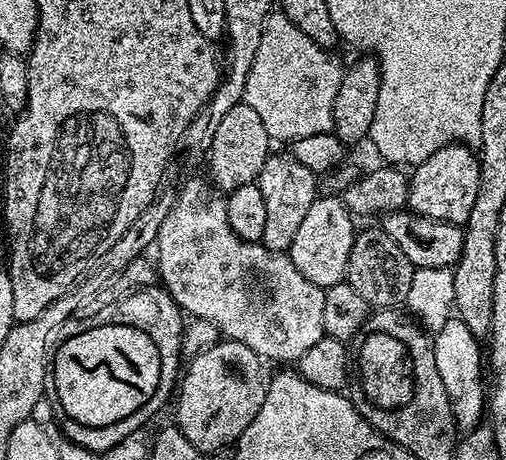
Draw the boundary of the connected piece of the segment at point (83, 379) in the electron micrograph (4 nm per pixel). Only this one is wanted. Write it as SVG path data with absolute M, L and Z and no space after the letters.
M107 326L62 340L52 354L51 372L57 376L61 401L65 401L65 409L69 409L73 417L89 421L89 425L105 425L105 421L125 417L129 409L137 409L137 405L153 393L153 381L157 381L157 353L153 353L153 345L141 337L141 331L130 326Z

